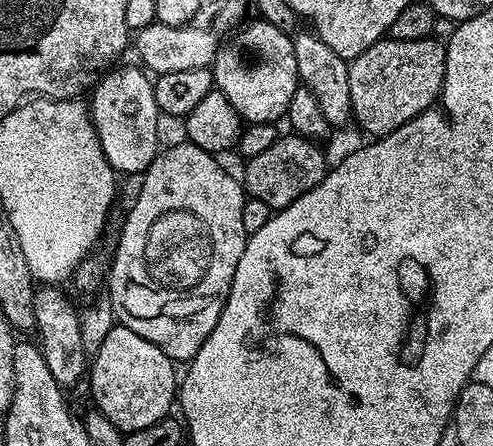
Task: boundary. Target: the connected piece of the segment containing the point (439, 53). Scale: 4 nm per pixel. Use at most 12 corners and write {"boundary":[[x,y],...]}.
{"boundary":[[375,42],[350,59],[354,121],[392,134],[440,101],[447,47]]}

